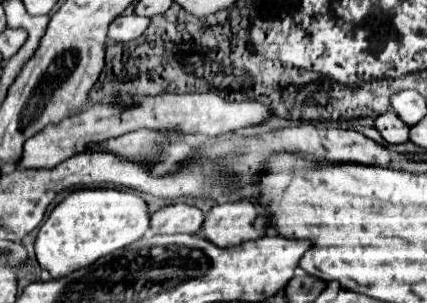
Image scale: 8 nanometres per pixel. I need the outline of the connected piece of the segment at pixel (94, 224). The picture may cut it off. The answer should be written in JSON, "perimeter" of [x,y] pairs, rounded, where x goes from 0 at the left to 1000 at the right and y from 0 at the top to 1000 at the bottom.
{"perimeter":[[[176,624],[166,630],[96,743],[82,795],[82,842],[101,888],[124,914],[162,908],[232,848],[246,848],[274,822],[288,822],[326,795],[349,756],[344,670],[283,624]]]}

